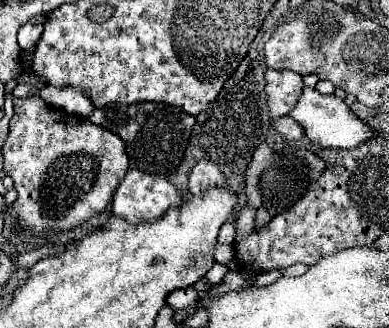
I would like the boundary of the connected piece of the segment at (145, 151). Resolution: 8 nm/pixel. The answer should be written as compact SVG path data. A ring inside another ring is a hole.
M146 101L136 105L106 105L102 109L94 109L90 121L106 127L108 131L114 131L124 139L130 163L134 167L152 175L168 177L176 171L176 167L182 161L196 119L172 105Z

